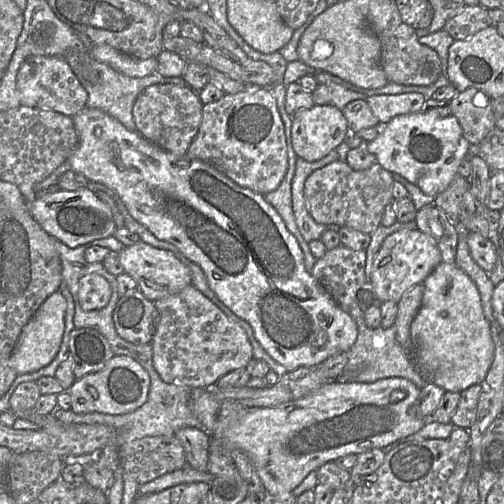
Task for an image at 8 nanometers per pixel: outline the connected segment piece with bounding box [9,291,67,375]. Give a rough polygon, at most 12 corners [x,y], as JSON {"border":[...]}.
{"border":[[51,294],[22,330],[9,364],[18,375],[57,355],[65,297]]}

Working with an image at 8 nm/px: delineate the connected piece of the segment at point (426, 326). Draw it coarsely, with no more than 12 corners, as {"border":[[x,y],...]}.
{"border":[[455,263],[423,282],[411,359],[458,392],[493,363],[479,290]]}

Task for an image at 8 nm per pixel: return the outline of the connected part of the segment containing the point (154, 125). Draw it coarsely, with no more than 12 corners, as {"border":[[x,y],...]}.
{"border":[[156,84],[136,99],[136,131],[185,155],[203,104],[188,86]]}

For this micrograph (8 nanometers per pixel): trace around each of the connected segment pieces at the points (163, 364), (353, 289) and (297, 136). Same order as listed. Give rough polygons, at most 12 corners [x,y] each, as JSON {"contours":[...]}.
{"contours":[[[192,284],[154,302],[153,366],[213,387],[253,358],[245,331]],[[340,244],[311,274],[349,313],[367,282],[365,250]],[[314,105],[292,117],[296,155],[317,161],[347,139],[342,110]]]}

